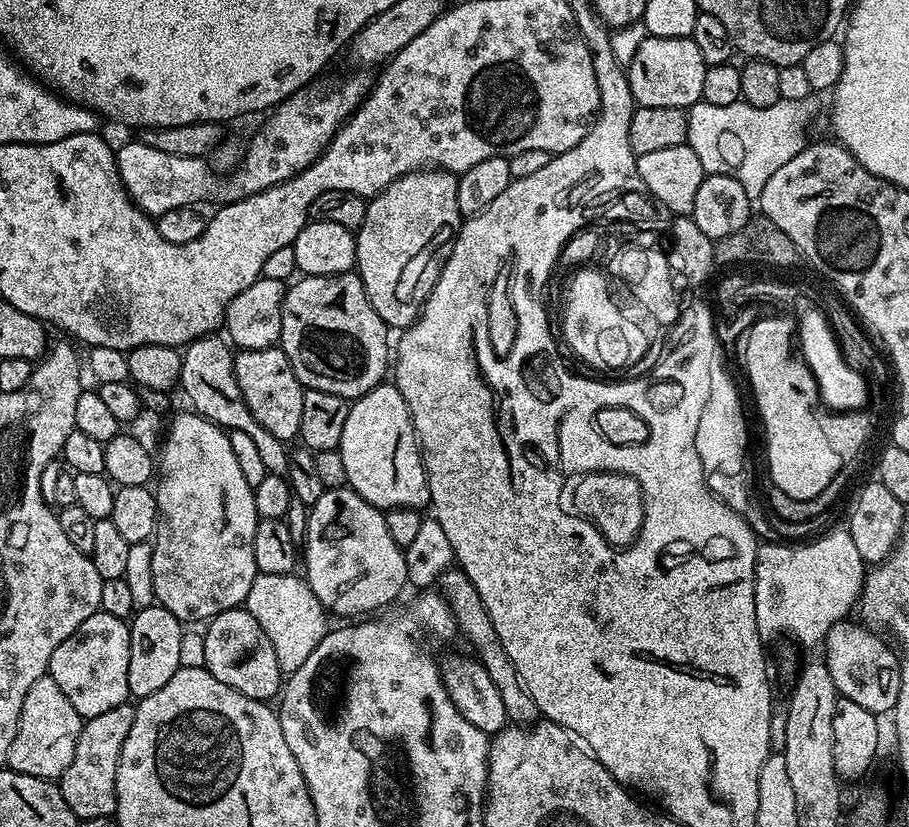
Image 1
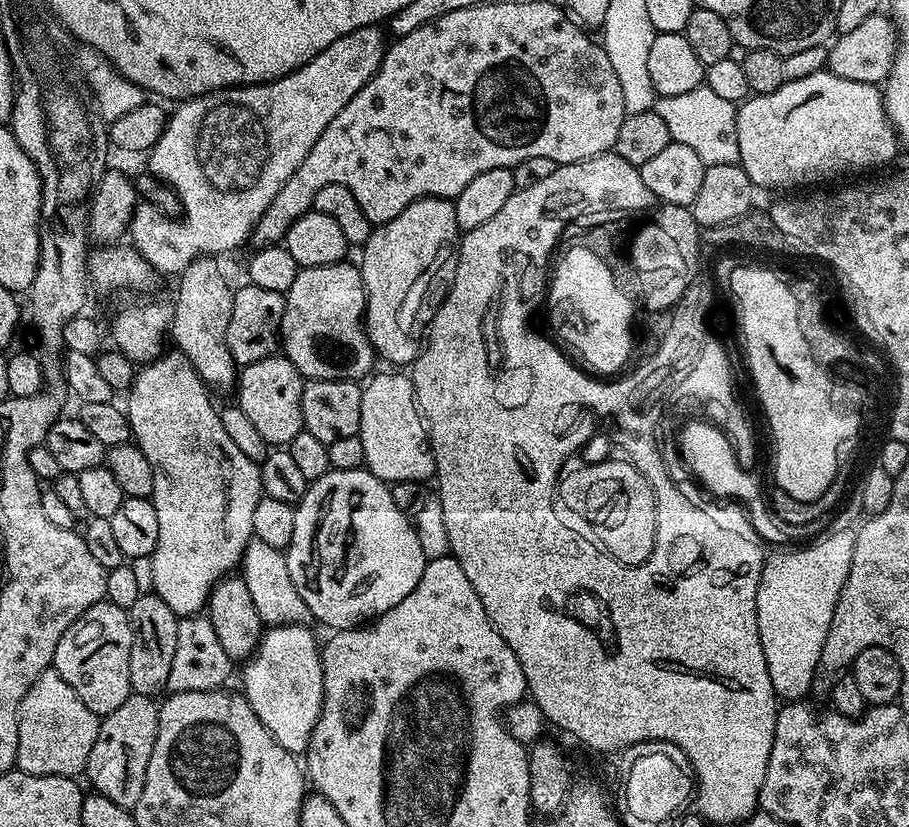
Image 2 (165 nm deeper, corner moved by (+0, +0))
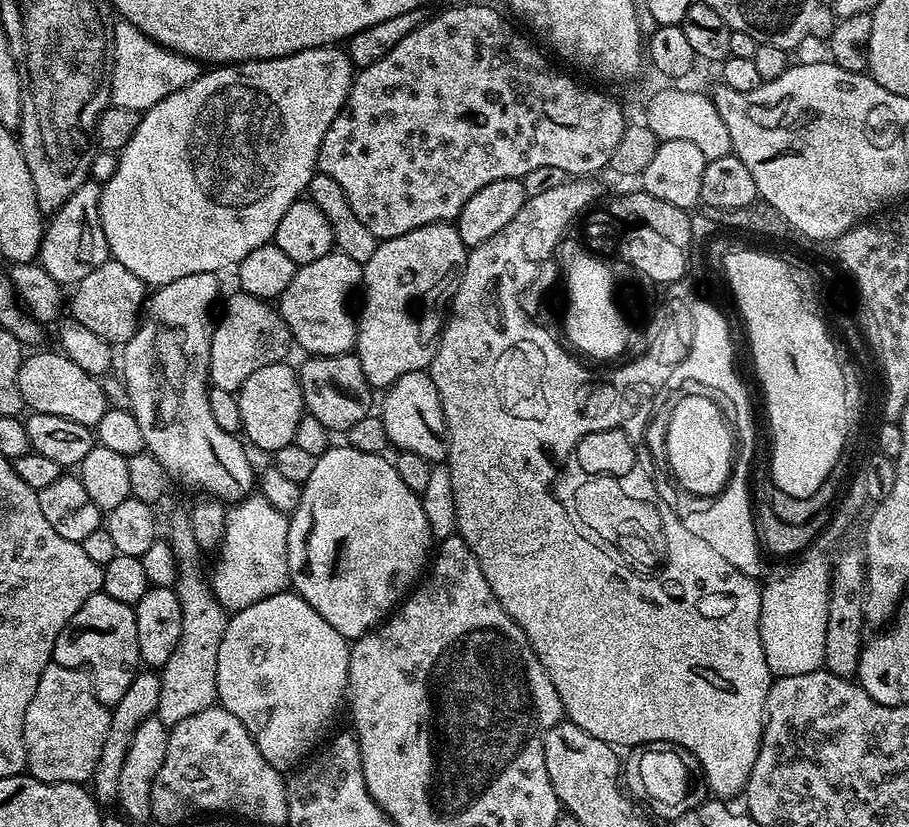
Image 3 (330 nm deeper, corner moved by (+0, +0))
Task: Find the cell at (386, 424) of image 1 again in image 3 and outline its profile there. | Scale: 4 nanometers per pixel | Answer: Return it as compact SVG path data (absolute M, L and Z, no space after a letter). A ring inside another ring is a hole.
M427 371L402 374L383 396L384 405L378 409L378 415L386 426L389 445L401 452L422 454L422 458L433 462L447 461L448 427L438 398L438 386L434 386L431 375Z

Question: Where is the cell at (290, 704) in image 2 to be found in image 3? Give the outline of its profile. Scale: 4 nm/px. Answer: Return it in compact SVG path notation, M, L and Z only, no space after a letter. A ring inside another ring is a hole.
M294 590L262 598L262 602L254 602L227 617L217 656L219 707L230 710L230 714L234 714L234 718L246 726L250 738L254 738L258 750L262 750L262 758L266 758L270 766L281 770L295 769L329 735L328 727L340 704L342 708L345 703L349 647L349 641Z

